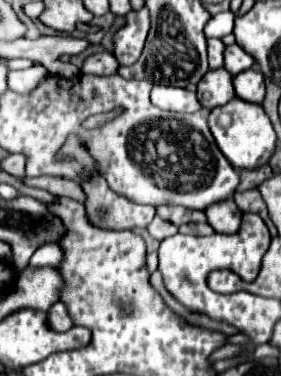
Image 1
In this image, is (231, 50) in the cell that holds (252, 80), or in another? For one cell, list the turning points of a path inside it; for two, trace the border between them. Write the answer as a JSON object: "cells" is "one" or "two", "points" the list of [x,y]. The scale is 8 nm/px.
{"cells":"two","points":[[233,76],[236,76],[238,73],[242,73],[242,71],[246,72],[246,69],[256,67]]}

